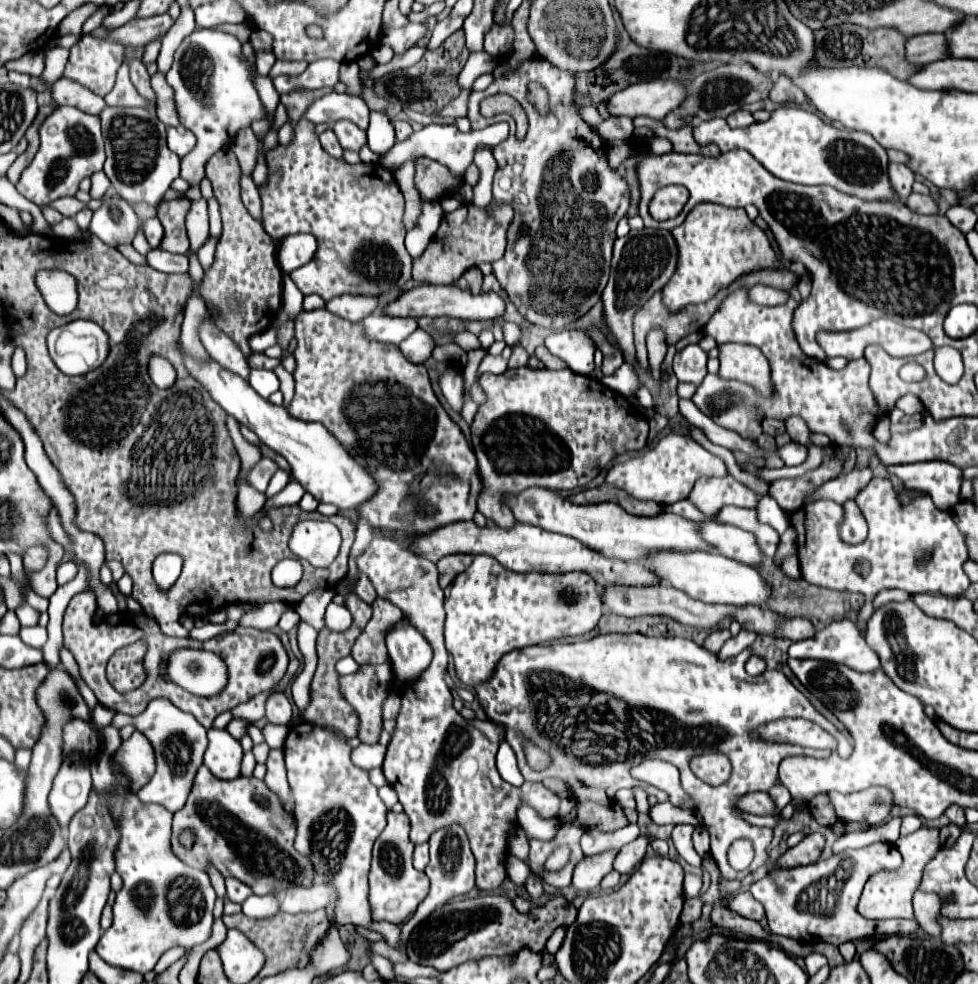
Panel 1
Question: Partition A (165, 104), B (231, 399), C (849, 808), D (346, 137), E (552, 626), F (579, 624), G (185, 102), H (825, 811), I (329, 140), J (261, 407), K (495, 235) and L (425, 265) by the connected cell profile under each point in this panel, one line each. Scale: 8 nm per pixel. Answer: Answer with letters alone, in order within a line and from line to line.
A
B J
C
D
E F
G
H
I
K L

